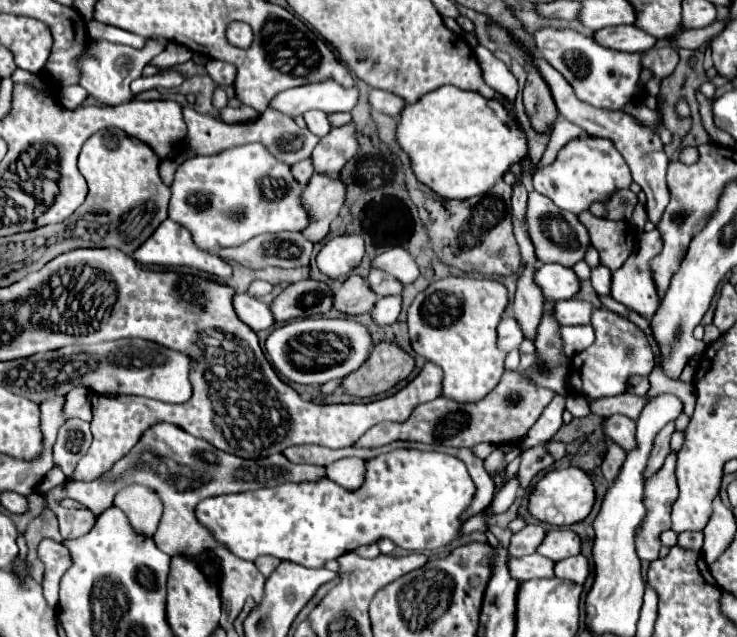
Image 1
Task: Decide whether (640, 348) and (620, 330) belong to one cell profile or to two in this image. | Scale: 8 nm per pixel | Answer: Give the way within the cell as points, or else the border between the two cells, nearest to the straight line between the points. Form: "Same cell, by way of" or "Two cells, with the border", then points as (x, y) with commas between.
Same cell, by way of (629, 340)

